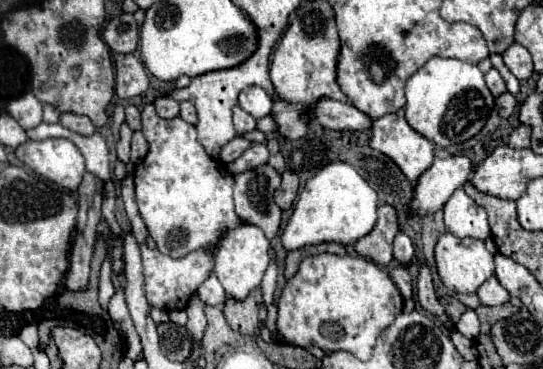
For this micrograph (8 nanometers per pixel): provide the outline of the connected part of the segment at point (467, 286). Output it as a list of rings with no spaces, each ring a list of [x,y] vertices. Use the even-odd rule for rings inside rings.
[[[447,232],[439,238],[439,242],[435,246],[435,264],[437,264],[437,272],[439,272],[445,288],[449,288],[451,292],[463,292],[463,294],[477,292],[477,288],[487,278],[491,278],[493,270],[495,270],[493,254],[487,252],[487,248],[481,240],[475,240],[475,238],[459,240],[451,232]]]

